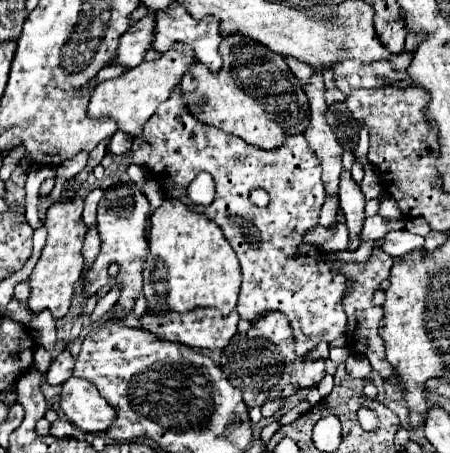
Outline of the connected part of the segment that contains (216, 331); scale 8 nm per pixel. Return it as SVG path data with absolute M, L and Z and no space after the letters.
M194 308L194 312L178 314L178 312L166 312L164 316L152 316L150 310L146 310L140 318L140 326L144 330L150 330L160 340L180 342L192 348L208 348L208 350L222 350L230 342L230 338L236 334L238 324L238 312L232 310L228 316L222 316L222 312L214 308Z

